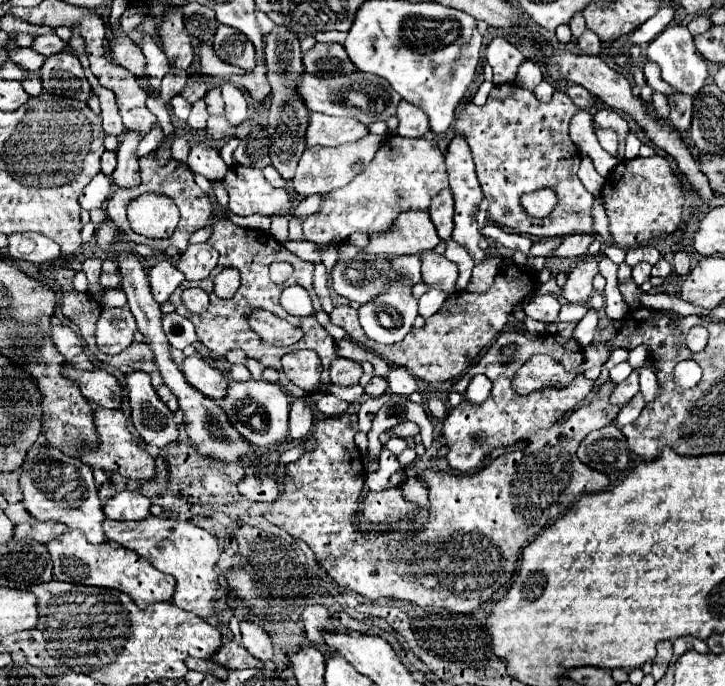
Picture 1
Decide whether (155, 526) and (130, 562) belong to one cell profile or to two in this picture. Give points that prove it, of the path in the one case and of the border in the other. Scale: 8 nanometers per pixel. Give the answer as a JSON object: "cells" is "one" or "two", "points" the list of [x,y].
{"cells":"two","points":[[107,540],[115,541],[122,545],[122,547],[135,551],[138,555],[152,563],[158,571],[171,575],[175,579],[174,594],[171,600]]}

